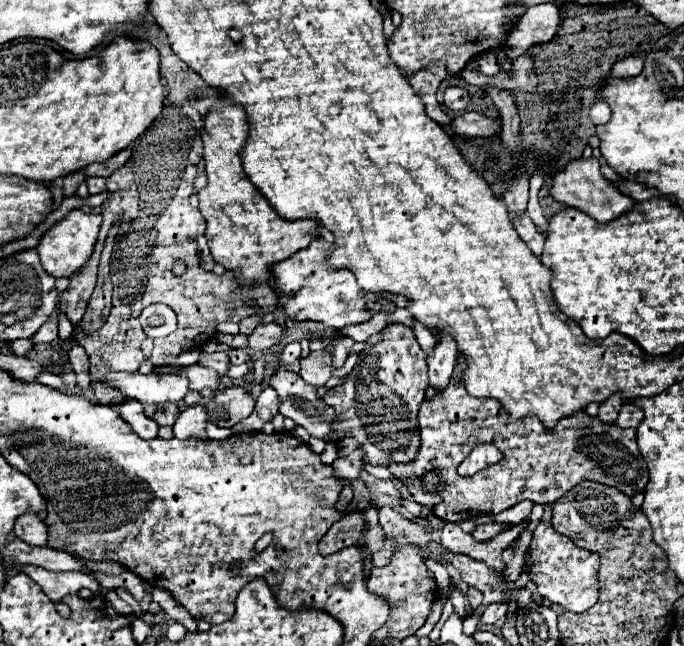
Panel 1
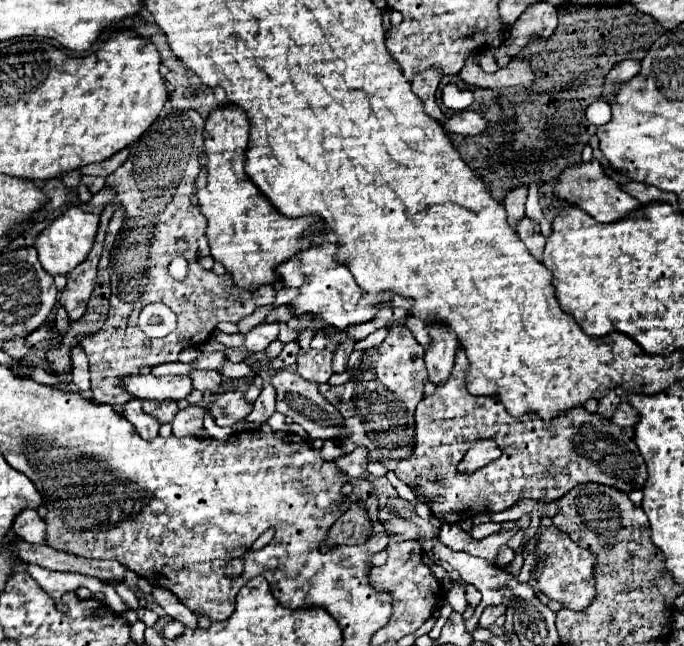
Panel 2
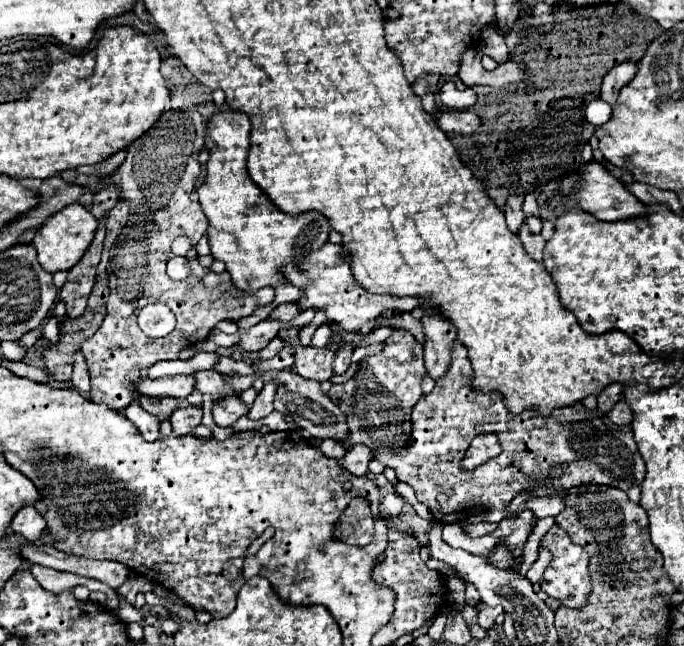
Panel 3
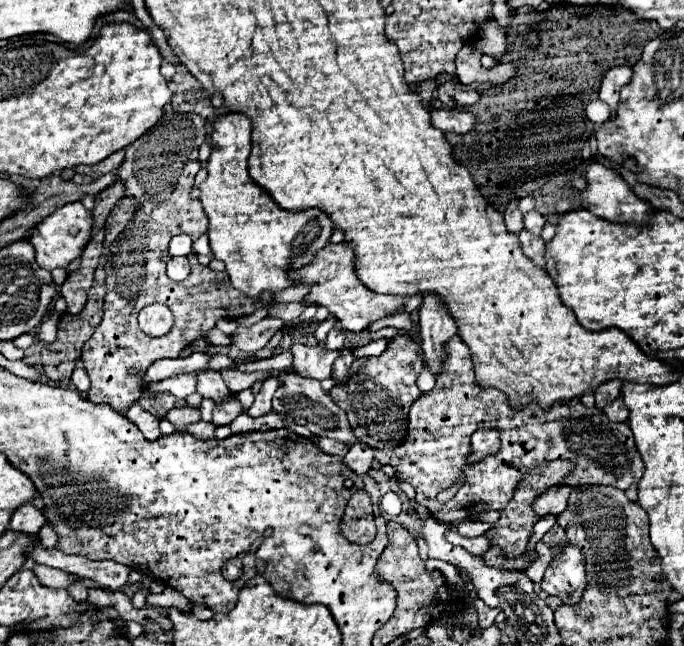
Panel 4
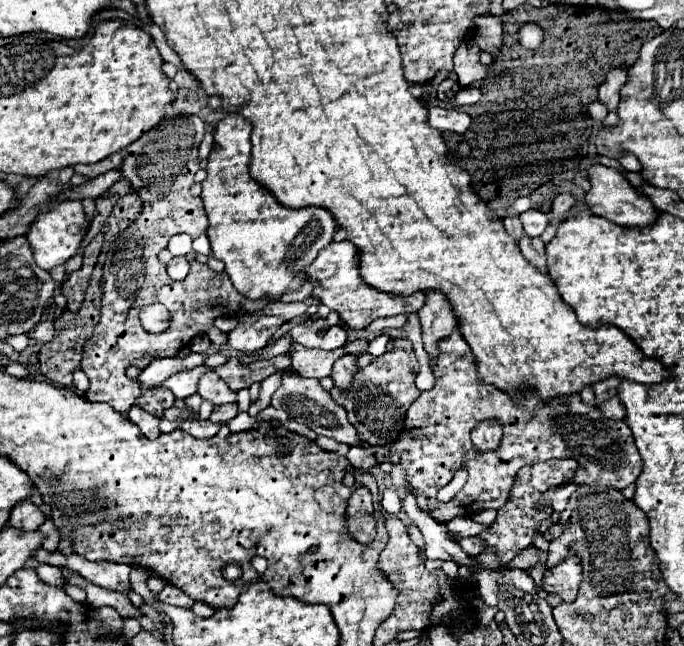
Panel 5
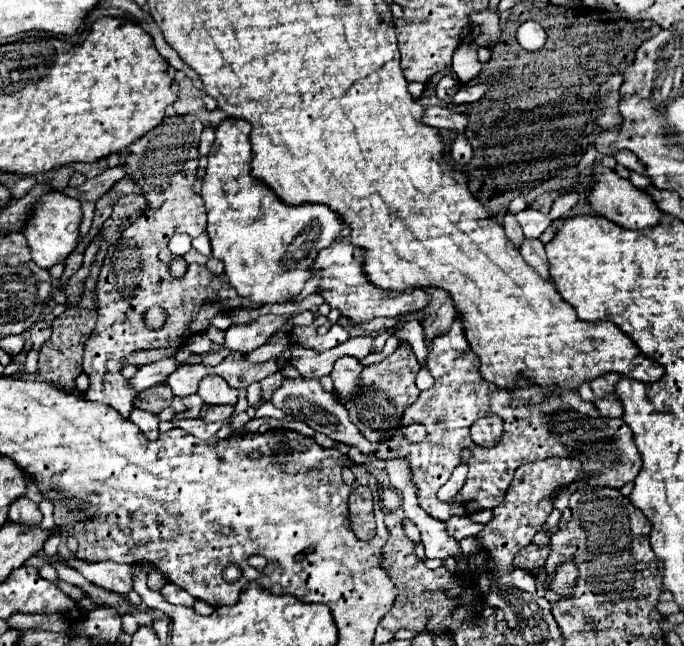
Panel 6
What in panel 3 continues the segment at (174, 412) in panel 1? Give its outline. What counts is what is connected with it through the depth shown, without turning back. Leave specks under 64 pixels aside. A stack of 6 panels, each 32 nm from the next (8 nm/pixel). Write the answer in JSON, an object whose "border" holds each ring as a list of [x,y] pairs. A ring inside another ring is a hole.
{"border":[[[164,398],[164,400],[140,400],[140,404],[142,404],[142,408],[146,412],[156,416],[160,422],[170,420],[172,412],[178,408],[178,400],[172,400],[172,398]]]}

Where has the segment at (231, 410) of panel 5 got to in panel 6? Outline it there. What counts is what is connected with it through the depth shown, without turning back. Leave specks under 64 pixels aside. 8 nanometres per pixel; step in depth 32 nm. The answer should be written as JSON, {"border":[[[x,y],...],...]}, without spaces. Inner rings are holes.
{"border":[[[210,406],[204,420],[206,422],[226,422],[232,414],[234,414],[234,406]]]}

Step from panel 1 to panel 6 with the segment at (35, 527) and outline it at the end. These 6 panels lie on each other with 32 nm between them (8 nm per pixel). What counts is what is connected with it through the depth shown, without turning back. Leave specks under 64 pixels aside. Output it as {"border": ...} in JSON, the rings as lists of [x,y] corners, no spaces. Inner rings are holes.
{"border":[[[20,498],[12,504],[8,518],[14,524],[26,524],[26,526],[36,526],[42,522],[42,512],[38,510],[38,506],[34,502],[30,502],[30,498]]]}

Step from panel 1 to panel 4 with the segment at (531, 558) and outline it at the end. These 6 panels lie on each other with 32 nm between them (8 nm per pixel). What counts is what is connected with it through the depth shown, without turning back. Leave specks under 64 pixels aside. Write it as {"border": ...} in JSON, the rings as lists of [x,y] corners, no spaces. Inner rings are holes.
{"border":[[[554,524],[542,538],[550,548],[560,546],[562,550],[556,554],[556,560],[550,562],[546,574],[542,578],[542,590],[550,596],[558,596],[564,604],[574,606],[582,600],[586,580],[584,568],[584,552],[578,546],[568,544],[564,528]]]}

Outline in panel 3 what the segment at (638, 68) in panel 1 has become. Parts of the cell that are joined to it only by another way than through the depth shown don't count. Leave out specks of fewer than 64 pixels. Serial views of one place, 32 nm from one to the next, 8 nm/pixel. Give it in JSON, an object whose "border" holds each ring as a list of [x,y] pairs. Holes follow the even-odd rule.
{"border":[[[622,62],[618,66],[614,66],[606,76],[604,76],[604,84],[602,84],[602,94],[600,98],[608,104],[616,102],[618,90],[636,74],[638,64],[636,62]]]}

